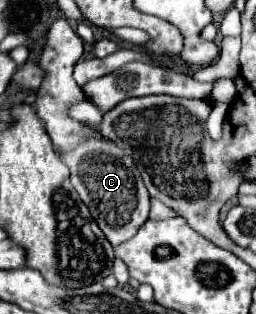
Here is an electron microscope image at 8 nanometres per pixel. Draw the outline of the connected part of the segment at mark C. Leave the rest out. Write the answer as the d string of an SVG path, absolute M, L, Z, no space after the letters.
M64 17L56 19L50 25L48 43L46 43L42 59L40 59L42 69L46 71L46 79L42 81L42 87L38 89L40 99L36 103L36 111L46 125L46 131L54 143L56 151L66 161L66 165L70 169L72 185L78 191L82 203L86 203L86 207L90 209L98 227L104 231L104 235L116 247L118 243L132 239L136 235L138 227L148 219L150 195L146 195L146 187L140 177L138 165L122 147L118 147L114 141L104 139L98 131L86 127L84 123L80 123L68 115L68 109L74 103L84 101L82 87L78 87L72 79L74 65L82 57L82 51L84 51L82 39L74 33L70 21Z

